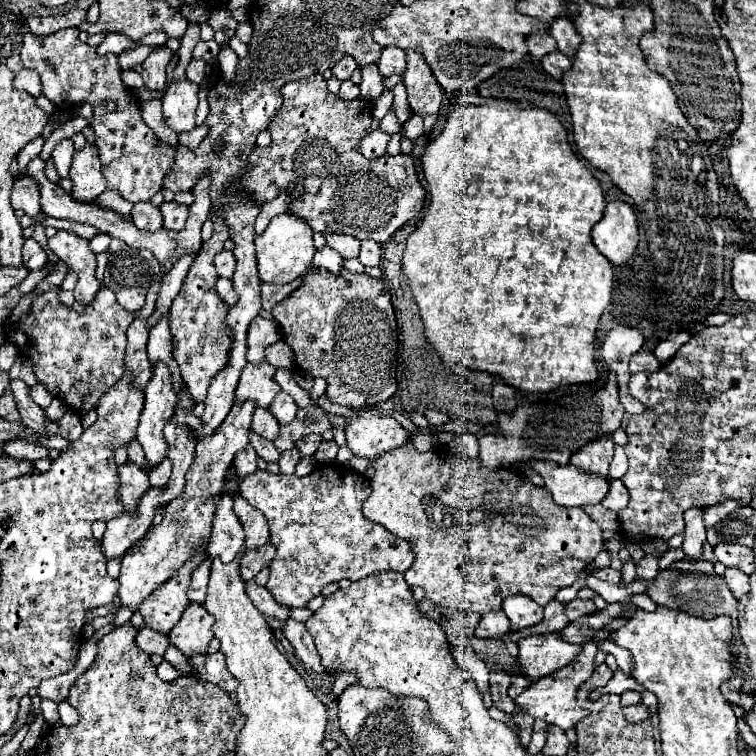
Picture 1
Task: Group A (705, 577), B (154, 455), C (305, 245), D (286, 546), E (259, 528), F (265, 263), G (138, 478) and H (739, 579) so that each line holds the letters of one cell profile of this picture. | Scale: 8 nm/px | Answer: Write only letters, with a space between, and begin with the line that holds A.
A
B
C F
D
E
G
H

